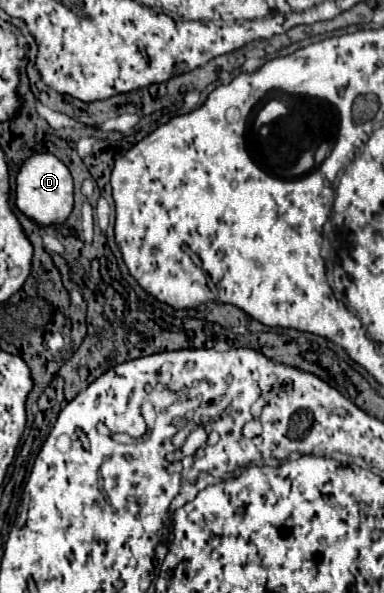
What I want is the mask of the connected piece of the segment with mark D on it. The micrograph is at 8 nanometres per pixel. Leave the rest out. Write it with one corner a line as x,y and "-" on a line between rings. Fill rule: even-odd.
43,153
43,160
25,161
17,175
17,206
21,212
43,226
67,220
73,210
73,178
67,166
49,153

